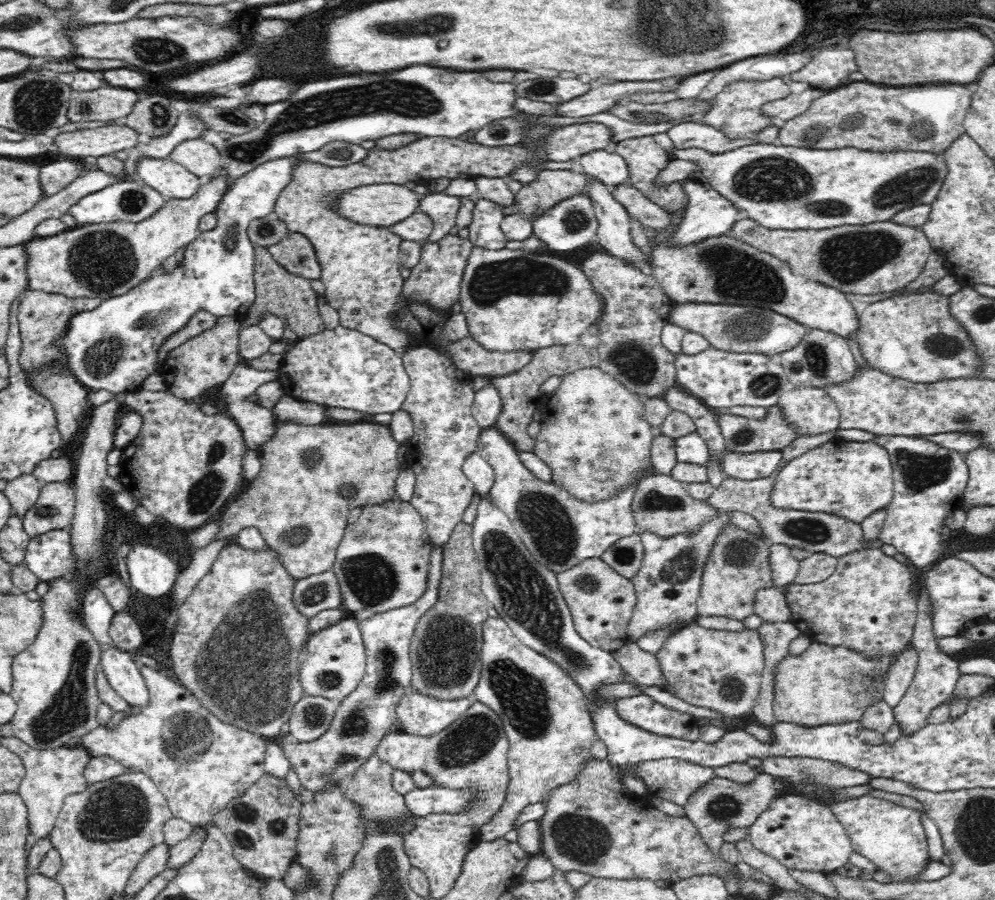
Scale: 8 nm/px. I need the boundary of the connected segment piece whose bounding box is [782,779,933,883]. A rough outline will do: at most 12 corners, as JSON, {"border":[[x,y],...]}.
{"border":[[820,781],[786,790],[830,807],[866,857],[894,883],[933,863],[922,813],[870,795],[837,798]]}

